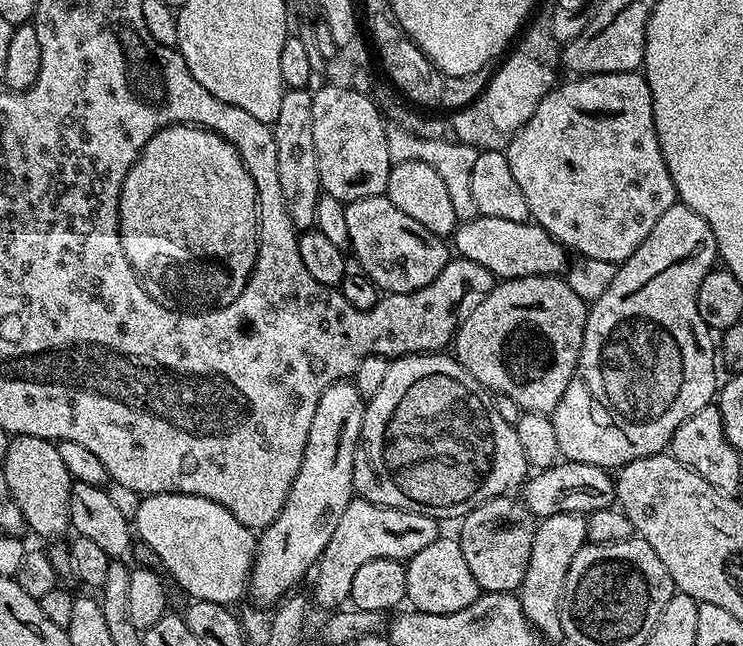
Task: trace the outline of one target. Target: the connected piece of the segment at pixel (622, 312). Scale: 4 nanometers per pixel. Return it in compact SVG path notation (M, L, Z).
M677 202L670 206L670 210L666 210L666 214L662 214L662 218L658 218L658 222L654 222L654 230L650 230L642 246L638 246L638 250L634 250L634 254L630 254L630 258L626 258L623 264L617 267L609 288L596 300L591 301L578 366L570 378L570 386L566 386L558 406L550 414L556 445L565 461L599 464L601 468L619 470L643 456L659 456L671 445L674 430L678 430L678 426L682 426L686 418L698 414L698 410L713 403L718 392L718 348L714 343L713 333L706 326L706 322L702 322L702 314L698 314L698 286L702 286L702 278L706 278L706 274L713 271L715 264L712 263L717 263L717 260L714 230L708 225L706 218L702 218L702 214L694 214L690 206Z

